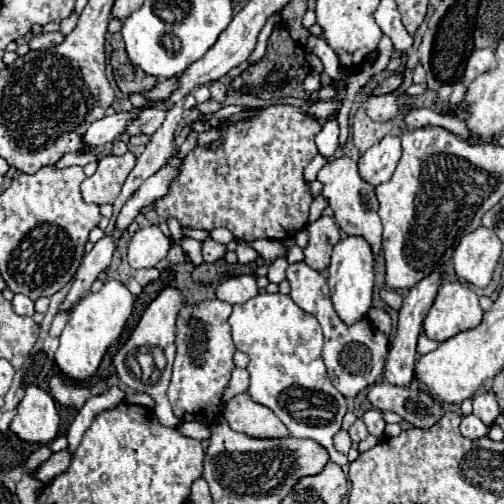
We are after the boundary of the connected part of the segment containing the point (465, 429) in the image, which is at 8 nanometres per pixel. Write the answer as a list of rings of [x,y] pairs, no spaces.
[[[469,414],[469,416],[463,416],[463,420],[461,420],[461,434],[469,440],[477,440],[481,436],[487,436],[489,428],[477,416]]]

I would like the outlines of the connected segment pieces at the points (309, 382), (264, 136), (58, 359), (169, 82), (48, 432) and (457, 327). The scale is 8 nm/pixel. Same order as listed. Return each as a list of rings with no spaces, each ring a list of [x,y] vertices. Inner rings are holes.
[[[259,292],[245,304],[235,304],[229,316],[237,350],[249,356],[249,396],[271,408],[295,438],[311,438],[321,444],[333,462],[347,466],[347,456],[333,448],[333,436],[341,430],[347,400],[335,390],[325,370],[321,348],[323,334],[315,316],[301,310],[289,296]]]
[[[277,104],[261,108],[251,120],[223,124],[217,130],[209,130],[199,134],[195,150],[185,156],[179,176],[173,180],[169,194],[155,204],[155,212],[159,218],[177,218],[183,228],[199,228],[213,230],[225,226],[239,240],[285,240],[293,238],[301,228],[305,228],[309,218],[309,206],[313,202],[309,184],[303,180],[303,170],[317,154],[315,136],[319,134],[321,124],[305,114],[301,108],[291,104]],[[279,226],[287,236],[279,236]]]
[[[107,280],[99,292],[89,292],[71,312],[63,334],[59,336],[59,348],[55,354],[55,364],[59,370],[71,380],[87,380],[91,378],[107,348],[121,336],[127,318],[133,312],[133,296],[131,292],[117,280]]]
[[[167,78],[167,80],[159,82],[151,92],[147,92],[147,96],[151,100],[163,100],[163,98],[167,98],[175,90],[175,86],[177,86],[177,78]]]
[[[29,386],[17,406],[11,430],[21,440],[49,444],[59,432],[59,412],[55,408],[55,400],[41,388]]]
[[[443,282],[423,322],[427,338],[445,342],[463,330],[475,328],[483,318],[479,296],[459,282]]]

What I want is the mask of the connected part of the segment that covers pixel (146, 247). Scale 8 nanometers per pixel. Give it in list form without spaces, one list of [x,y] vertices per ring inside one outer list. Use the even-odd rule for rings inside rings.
[[[157,226],[141,228],[129,240],[127,260],[133,268],[153,268],[169,252],[169,240]]]

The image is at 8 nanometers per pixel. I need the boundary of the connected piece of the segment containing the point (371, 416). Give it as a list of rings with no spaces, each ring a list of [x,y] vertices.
[[[373,408],[367,410],[367,412],[363,414],[363,421],[367,424],[367,430],[370,435],[376,437],[384,436],[386,423],[379,410],[373,410]]]

